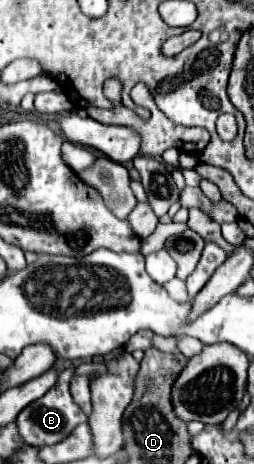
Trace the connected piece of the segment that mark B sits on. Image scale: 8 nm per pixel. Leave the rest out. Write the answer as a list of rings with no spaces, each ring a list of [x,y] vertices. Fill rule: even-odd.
[[[65,369],[59,375],[59,381],[55,383],[55,387],[51,387],[41,399],[33,401],[31,405],[27,405],[19,417],[17,417],[17,427],[19,427],[19,435],[21,439],[31,445],[31,447],[45,447],[45,445],[55,445],[63,439],[67,439],[71,435],[71,431],[79,425],[87,421],[87,415],[77,407],[77,403],[73,403],[73,397],[69,393],[69,381],[73,377],[73,369]]]

